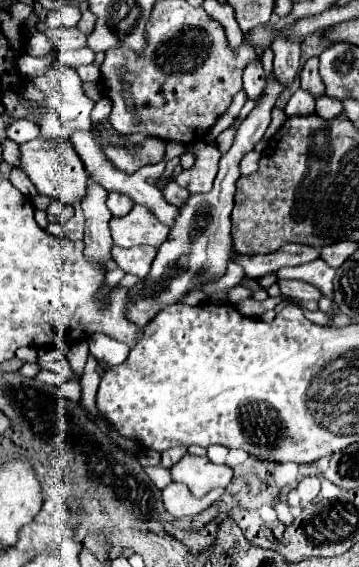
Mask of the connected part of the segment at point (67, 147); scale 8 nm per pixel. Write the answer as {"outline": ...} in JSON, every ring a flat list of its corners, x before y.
{"outline":[[34,138,20,146,20,170,30,178,36,190,44,196,60,200,64,206,76,204,86,194,88,172,80,162,78,154,72,150,72,142,44,142,42,138]]}

